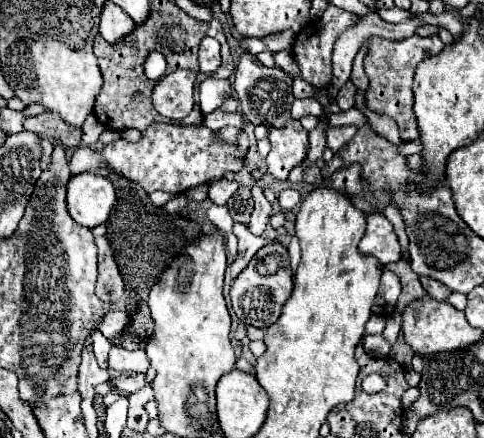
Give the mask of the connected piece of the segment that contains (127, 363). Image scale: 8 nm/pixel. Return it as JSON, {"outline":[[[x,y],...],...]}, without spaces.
{"outline":[[[113,347],[109,353],[109,367],[119,373],[147,373],[149,357],[145,349],[127,351],[121,347]]]}

